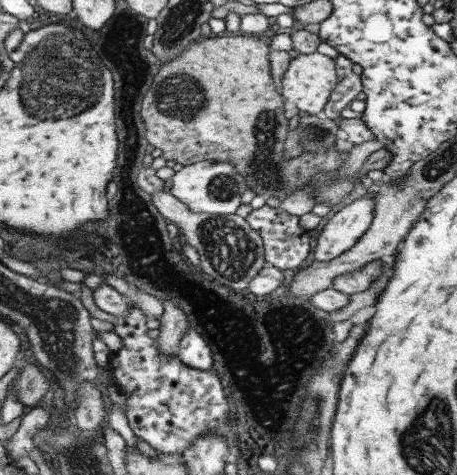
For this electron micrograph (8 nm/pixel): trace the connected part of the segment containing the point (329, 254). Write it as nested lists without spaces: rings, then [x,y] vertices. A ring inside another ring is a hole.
[[[373,193],[347,201],[347,205],[326,221],[316,237],[313,261],[330,261],[353,247],[368,229],[372,218]]]

